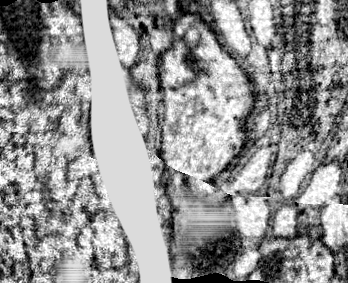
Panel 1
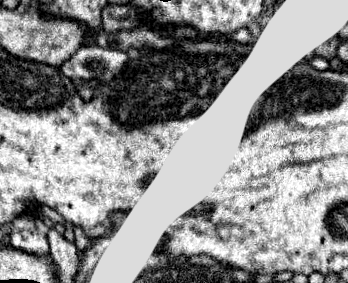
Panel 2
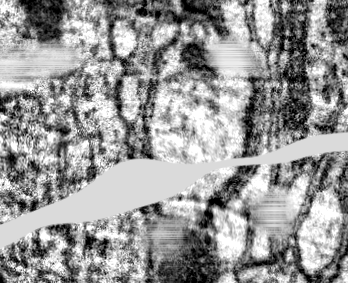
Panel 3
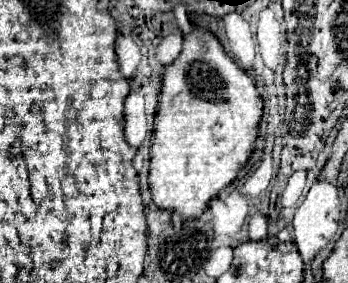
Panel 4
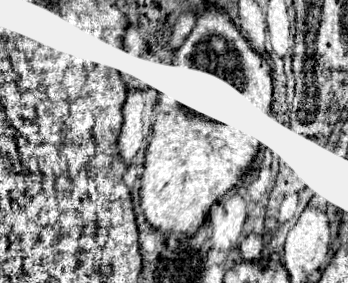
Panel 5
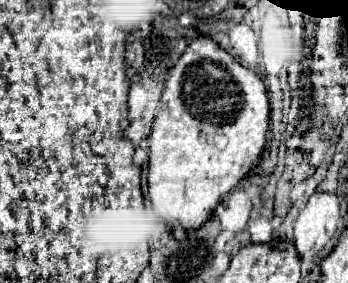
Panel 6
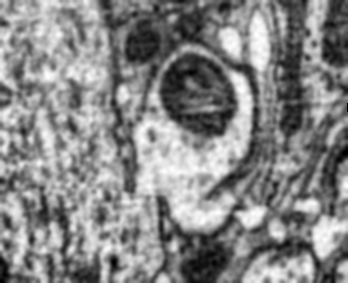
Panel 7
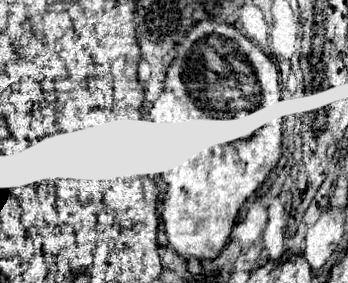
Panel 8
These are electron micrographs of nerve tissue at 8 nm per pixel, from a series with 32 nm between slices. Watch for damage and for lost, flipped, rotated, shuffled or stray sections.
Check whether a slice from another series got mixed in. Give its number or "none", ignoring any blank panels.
2

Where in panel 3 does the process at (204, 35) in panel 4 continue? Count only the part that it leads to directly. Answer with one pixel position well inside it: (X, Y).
(203, 85)

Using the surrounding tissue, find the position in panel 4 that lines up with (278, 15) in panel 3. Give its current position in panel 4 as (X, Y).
(281, 28)

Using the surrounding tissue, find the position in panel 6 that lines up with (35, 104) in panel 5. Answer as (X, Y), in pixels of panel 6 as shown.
(41, 91)

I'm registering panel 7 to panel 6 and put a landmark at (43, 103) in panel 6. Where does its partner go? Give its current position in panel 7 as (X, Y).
(27, 101)

